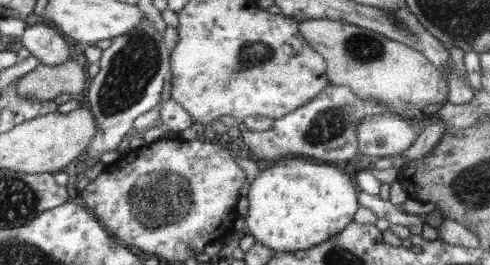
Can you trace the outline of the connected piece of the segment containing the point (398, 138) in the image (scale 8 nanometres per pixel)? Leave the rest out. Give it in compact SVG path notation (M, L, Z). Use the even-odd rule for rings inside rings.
M394 113L370 115L357 124L357 148L361 156L368 162L385 156L400 156L416 140L418 127L411 126L402 117Z

